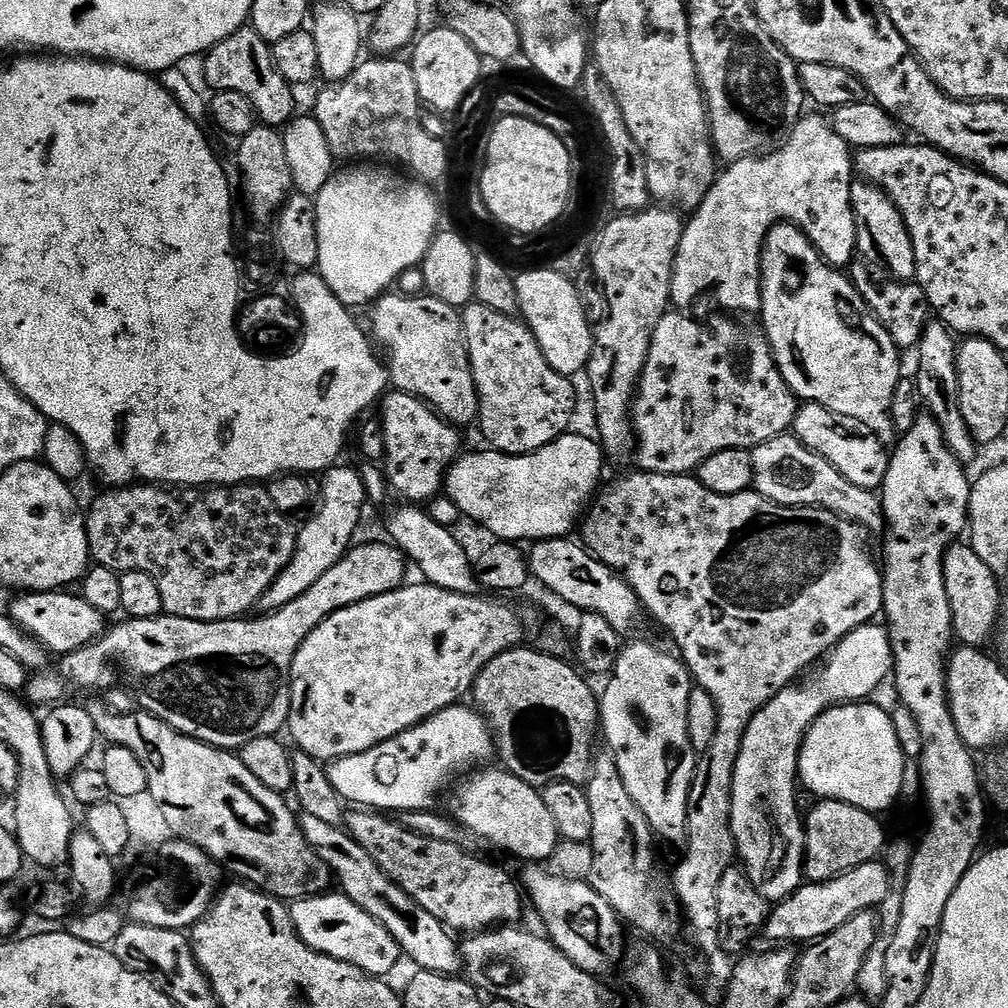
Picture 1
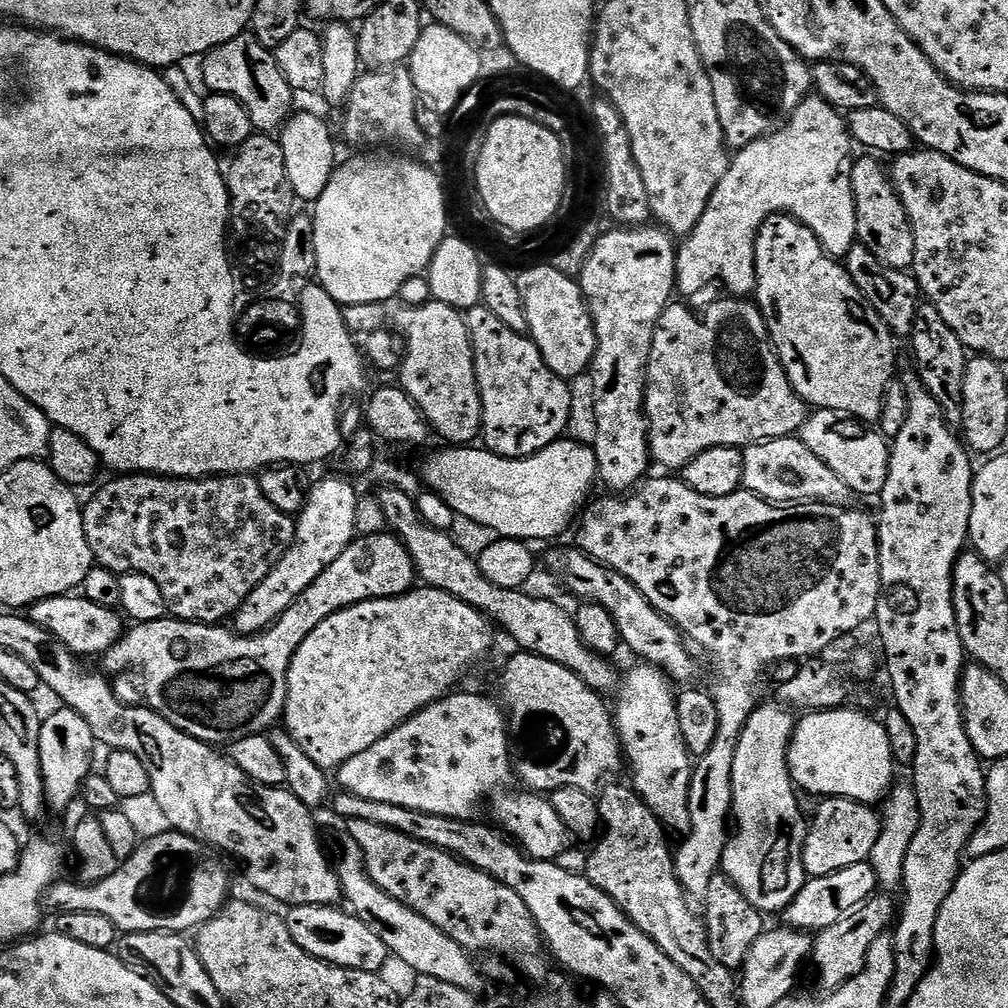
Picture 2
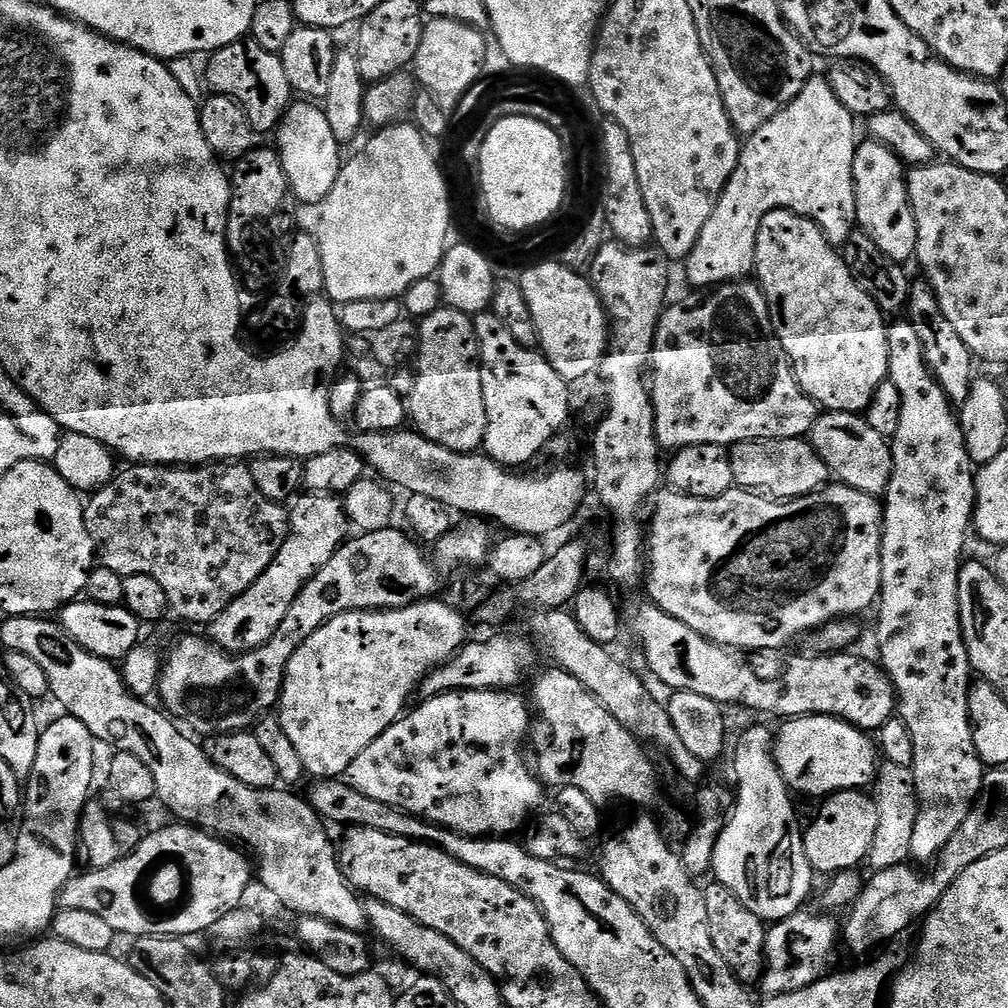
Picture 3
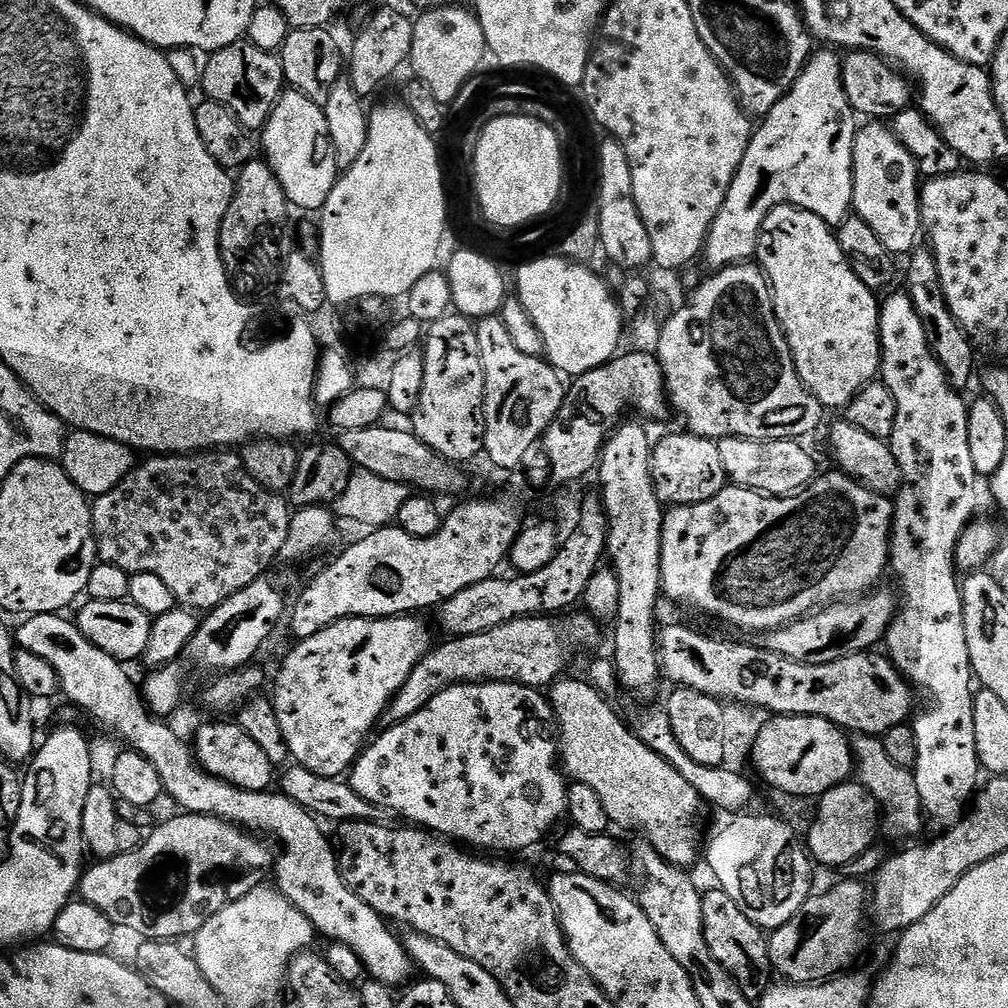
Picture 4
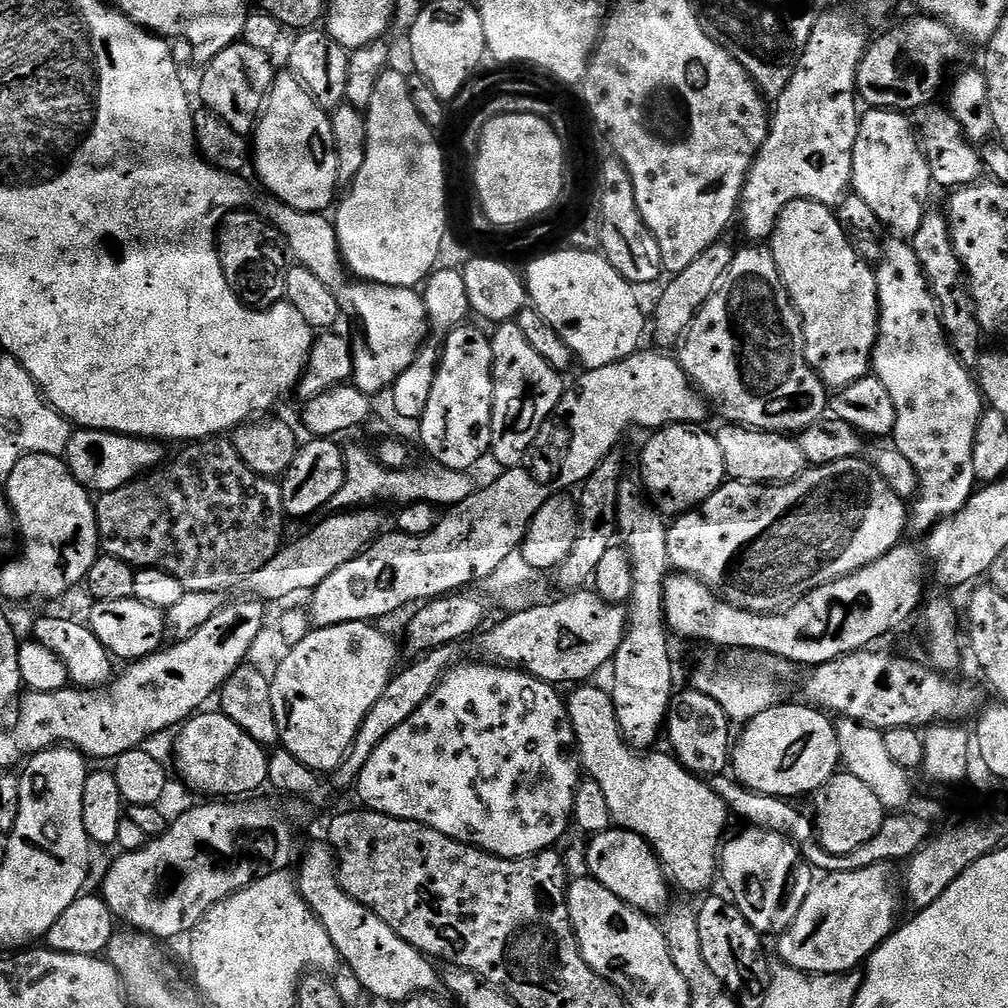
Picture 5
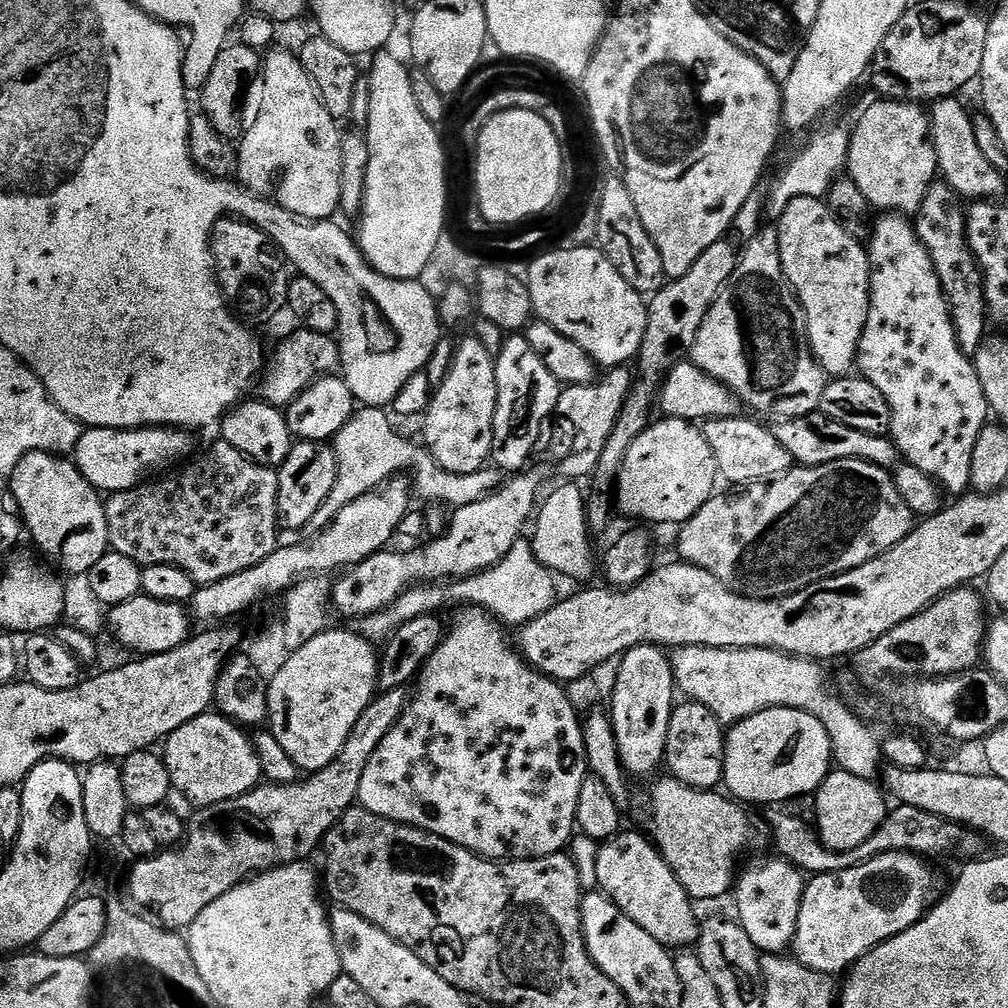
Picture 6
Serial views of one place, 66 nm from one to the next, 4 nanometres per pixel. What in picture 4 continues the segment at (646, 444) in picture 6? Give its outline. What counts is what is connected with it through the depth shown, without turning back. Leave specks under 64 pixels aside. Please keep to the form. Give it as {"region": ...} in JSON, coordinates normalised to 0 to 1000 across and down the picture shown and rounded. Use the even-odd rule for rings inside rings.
{"region":[[[682,427],[674,428],[652,436],[647,445],[647,467],[655,495],[667,502],[700,498],[723,479],[720,462],[716,460],[714,441],[699,433],[690,433]]]}

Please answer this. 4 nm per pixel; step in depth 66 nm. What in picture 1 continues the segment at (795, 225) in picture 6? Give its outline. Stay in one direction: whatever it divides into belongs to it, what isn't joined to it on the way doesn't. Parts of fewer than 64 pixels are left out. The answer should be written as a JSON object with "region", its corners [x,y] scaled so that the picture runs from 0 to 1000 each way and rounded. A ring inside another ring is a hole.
{"region":[[[781,220],[770,222],[767,226],[762,227],[758,237],[756,252],[754,253],[754,309],[752,316],[758,320],[756,328],[762,335],[762,342],[766,348],[770,366],[776,371],[780,383],[784,383],[784,387],[791,395],[803,401],[819,403],[819,407],[823,407],[828,413],[833,413],[837,417],[844,417],[845,420],[853,422],[854,425],[861,426],[872,437],[881,438],[886,436],[887,426],[883,403],[887,399],[887,387],[893,382],[895,376],[895,370],[893,370],[894,346],[890,345],[889,340],[883,335],[883,331],[879,331],[877,324],[869,318],[869,313],[859,304],[859,300],[853,295],[847,283],[845,283],[844,277],[834,267],[820,262],[814,256],[811,246],[804,240],[802,234],[787,222]]]}

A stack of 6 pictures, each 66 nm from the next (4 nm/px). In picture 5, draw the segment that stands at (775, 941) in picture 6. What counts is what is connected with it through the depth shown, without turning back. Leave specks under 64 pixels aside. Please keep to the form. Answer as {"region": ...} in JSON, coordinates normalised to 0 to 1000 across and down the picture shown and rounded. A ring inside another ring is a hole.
{"region":[[[760,821],[737,822],[717,838],[712,850],[716,873],[726,880],[725,892],[736,903],[740,915],[755,927],[779,925],[788,915],[800,887],[808,876],[808,862],[786,833]]]}

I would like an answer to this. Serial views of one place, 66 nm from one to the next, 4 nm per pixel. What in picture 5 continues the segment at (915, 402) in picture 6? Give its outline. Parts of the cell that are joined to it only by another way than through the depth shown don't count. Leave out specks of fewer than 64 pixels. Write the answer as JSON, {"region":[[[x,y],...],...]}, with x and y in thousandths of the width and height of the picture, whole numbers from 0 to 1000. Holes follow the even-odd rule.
{"region":[[[881,236],[876,239],[873,257],[868,263],[873,322],[869,328],[869,342],[865,348],[864,368],[873,376],[875,383],[887,398],[891,407],[889,422],[884,431],[887,442],[903,457],[909,471],[909,490],[903,500],[901,524],[920,530],[954,502],[970,483],[966,470],[966,431],[970,419],[978,408],[978,398],[965,370],[956,364],[940,339],[940,332],[933,318],[929,297],[921,286],[915,264],[911,260],[904,241],[897,236]]]}

